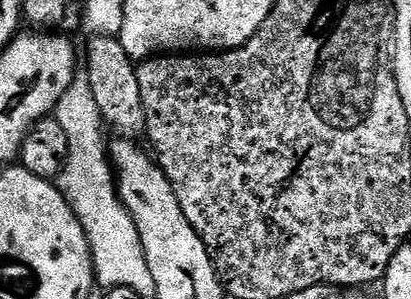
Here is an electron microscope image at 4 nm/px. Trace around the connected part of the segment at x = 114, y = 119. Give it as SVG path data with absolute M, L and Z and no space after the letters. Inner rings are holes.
M95 35L87 47L87 71L85 77L93 89L93 101L103 114L104 124L108 128L116 127L124 139L139 141L146 136L145 105L141 101L141 85L137 85L137 63L125 53L118 38L110 35Z

